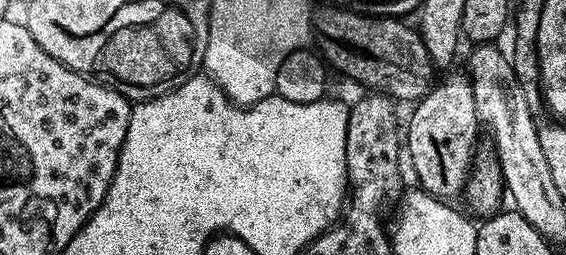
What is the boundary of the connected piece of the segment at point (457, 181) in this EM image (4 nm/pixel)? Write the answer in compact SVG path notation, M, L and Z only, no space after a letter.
M467 75L448 76L444 81L433 83L424 97L415 102L411 109L412 117L406 124L406 156L412 159L412 172L416 175L415 182L421 189L439 200L451 201L451 196L459 197L464 185L468 183L468 173L474 167L472 147L476 144L476 131L481 131L482 125L476 114L474 90L471 79Z

